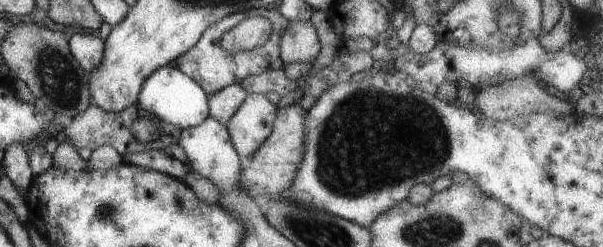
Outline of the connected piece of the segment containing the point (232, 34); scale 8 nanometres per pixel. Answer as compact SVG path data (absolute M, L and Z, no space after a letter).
M246 16L236 26L226 30L220 38L220 46L230 52L247 50L250 44L264 42L272 28L266 18L259 16Z

